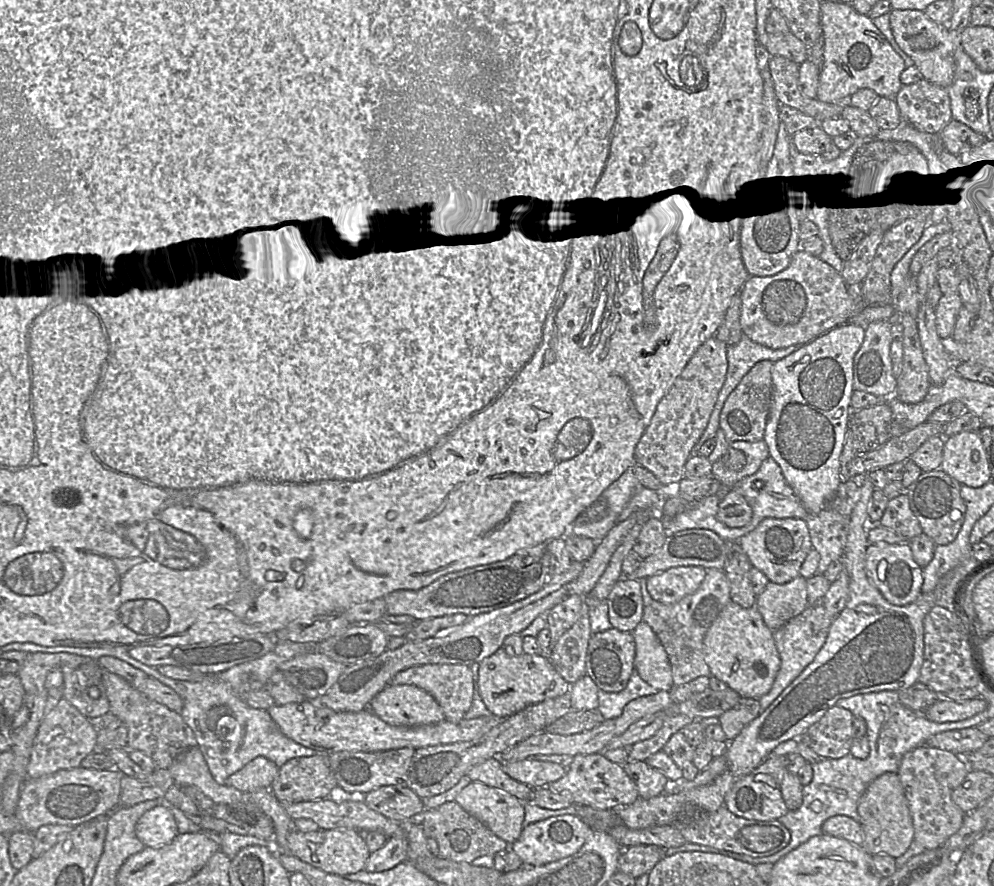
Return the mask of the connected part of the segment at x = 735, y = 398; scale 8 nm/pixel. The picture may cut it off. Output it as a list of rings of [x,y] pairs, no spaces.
[[[767,360],[756,363],[727,397],[720,413],[719,427],[724,431],[728,443],[764,440],[764,432],[772,404],[773,364]]]

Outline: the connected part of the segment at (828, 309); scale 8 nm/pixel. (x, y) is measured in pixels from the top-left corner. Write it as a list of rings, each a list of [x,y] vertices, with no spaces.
[[[799,249],[791,259],[789,266],[783,271],[773,275],[773,276],[750,276],[745,284],[743,285],[740,295],[741,295],[741,316],[740,323],[742,332],[753,342],[763,345],[765,347],[771,349],[784,349],[790,346],[805,345],[819,336],[823,335],[830,329],[837,327],[839,325],[843,325],[848,323],[857,313],[859,313],[863,307],[870,306],[866,305],[862,299],[862,302],[857,302],[854,300],[848,293],[847,284],[845,283],[842,275],[838,273],[831,265],[822,261],[818,256],[811,255],[804,251],[803,249]]]

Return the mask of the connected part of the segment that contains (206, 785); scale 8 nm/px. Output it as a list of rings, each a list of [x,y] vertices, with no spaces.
[[[198,746],[188,749],[177,757],[167,770],[174,779],[175,785],[197,787],[215,804],[251,802],[251,793],[220,785],[214,780]]]

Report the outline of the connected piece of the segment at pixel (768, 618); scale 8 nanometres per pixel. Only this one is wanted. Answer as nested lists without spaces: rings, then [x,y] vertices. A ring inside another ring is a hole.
[[[798,575],[784,584],[769,582],[757,596],[755,606],[770,630],[776,631],[806,609],[806,585],[807,579]]]

